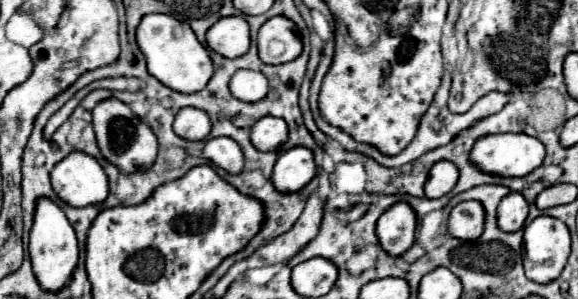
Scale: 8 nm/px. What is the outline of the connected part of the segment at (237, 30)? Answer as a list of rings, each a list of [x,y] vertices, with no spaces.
[[[242,16],[220,18],[206,32],[208,46],[224,58],[238,58],[250,48],[250,28]]]

